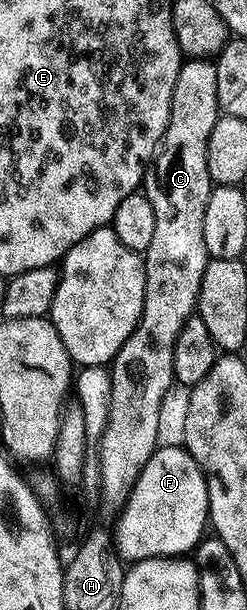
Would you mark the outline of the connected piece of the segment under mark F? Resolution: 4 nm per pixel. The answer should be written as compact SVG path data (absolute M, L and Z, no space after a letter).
M162 445L154 450L133 481L129 497L120 507L119 553L126 563L185 556L196 551L201 539L206 537L209 493L205 474L188 450L177 446Z

